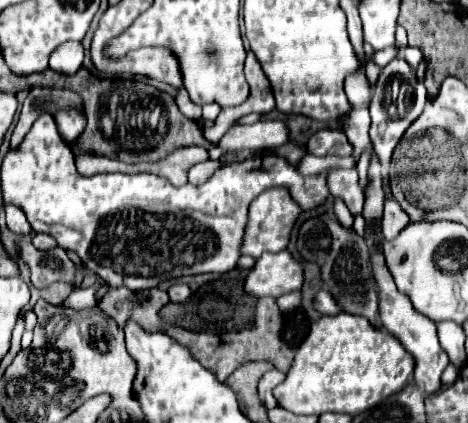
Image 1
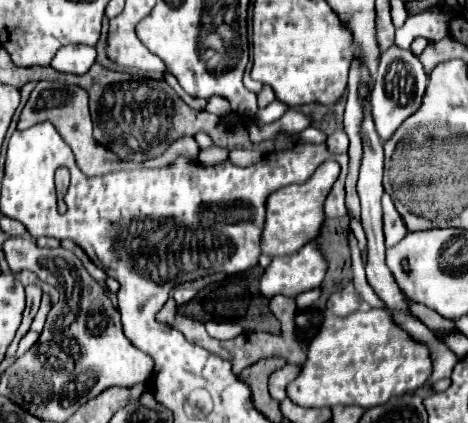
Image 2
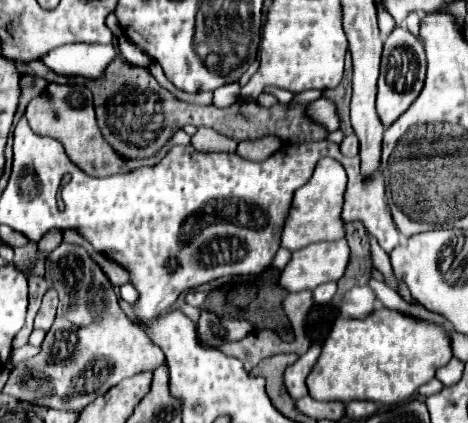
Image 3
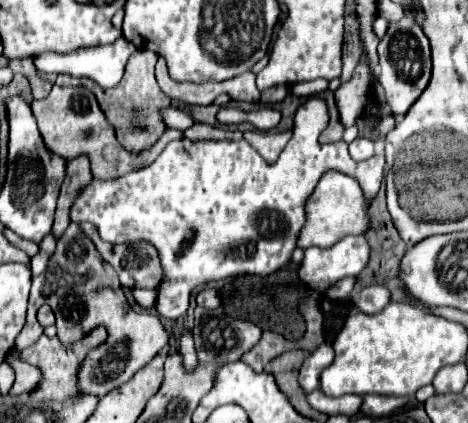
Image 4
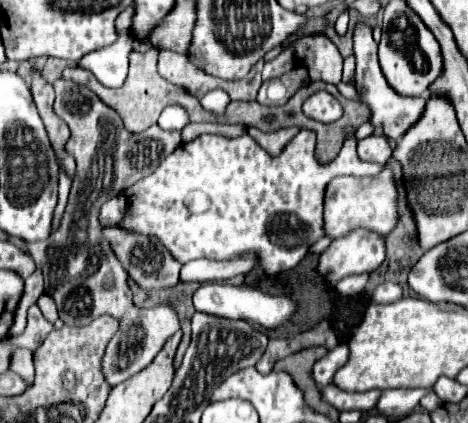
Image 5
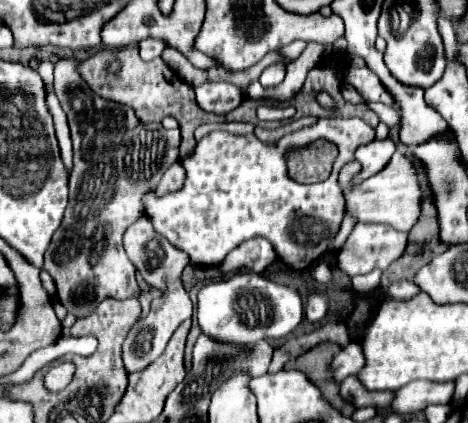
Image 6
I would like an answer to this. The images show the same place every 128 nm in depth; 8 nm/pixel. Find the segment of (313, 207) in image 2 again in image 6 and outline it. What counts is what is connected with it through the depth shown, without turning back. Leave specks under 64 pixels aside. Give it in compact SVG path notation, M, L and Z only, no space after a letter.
M394 152L392 160L388 162L388 168L384 168L382 172L374 174L372 178L364 180L358 186L350 184L354 172L356 172L356 164L348 164L342 168L338 178L346 198L346 214L356 218L358 222L390 224L394 230L408 232L420 216L420 198L422 198L422 192L418 188L420 174L414 168L414 164L408 158L404 158L400 152Z

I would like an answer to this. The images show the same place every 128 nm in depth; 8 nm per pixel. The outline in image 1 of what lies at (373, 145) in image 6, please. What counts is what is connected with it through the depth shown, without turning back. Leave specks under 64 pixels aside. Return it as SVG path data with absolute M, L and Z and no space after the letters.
M318 130L310 134L306 142L306 152L314 156L326 156L326 154L338 154L338 156L350 156L354 152L354 146L346 138L344 132L338 130Z

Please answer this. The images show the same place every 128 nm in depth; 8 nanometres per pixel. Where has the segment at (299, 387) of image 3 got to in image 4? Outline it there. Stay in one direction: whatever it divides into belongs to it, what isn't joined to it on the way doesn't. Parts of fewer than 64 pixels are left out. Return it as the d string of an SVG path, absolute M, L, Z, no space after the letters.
M330 344L318 346L300 366L298 372L298 384L308 394L320 387L320 372L334 360L334 352Z

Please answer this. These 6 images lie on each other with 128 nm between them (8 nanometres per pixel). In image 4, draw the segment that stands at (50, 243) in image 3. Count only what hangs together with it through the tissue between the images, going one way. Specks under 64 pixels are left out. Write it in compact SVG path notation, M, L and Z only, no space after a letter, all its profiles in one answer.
M88 158L68 160L66 178L64 178L60 189L55 211L54 226L52 226L52 234L54 234L56 240L64 234L64 230L66 230L68 224L70 224L68 212L70 212L72 200L76 198L76 192L78 192L84 184L88 184L90 178L92 178L92 172L90 172L90 162L88 162Z

